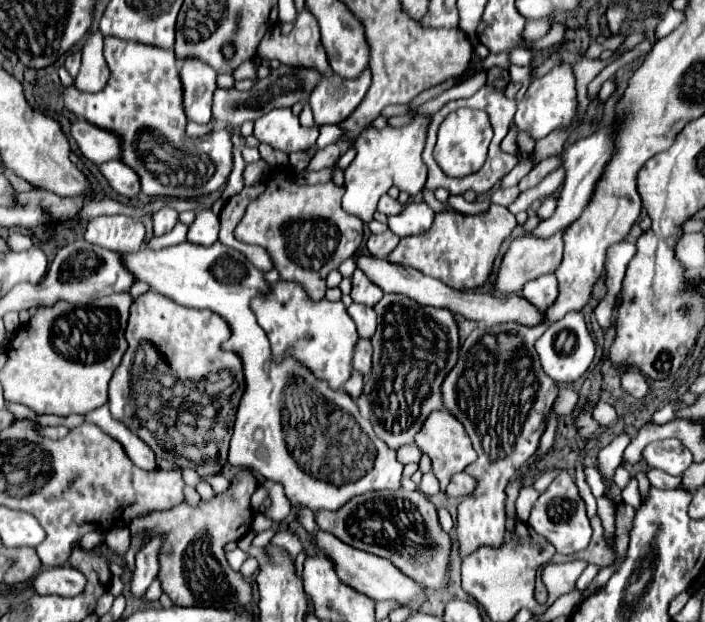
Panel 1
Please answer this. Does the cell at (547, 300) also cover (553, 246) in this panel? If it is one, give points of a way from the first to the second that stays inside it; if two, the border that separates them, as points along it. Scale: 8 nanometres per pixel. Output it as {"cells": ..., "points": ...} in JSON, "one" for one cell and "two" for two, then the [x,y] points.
{"cells":"two","points":[[519,294],[520,291],[523,289],[523,286],[527,282],[529,282],[529,280],[534,280],[535,278],[546,276],[547,274],[554,274]]}

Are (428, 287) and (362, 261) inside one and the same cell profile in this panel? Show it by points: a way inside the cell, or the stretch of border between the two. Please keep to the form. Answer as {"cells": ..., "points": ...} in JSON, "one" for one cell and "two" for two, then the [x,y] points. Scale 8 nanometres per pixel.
{"cells":"one","points":[[395,280]]}

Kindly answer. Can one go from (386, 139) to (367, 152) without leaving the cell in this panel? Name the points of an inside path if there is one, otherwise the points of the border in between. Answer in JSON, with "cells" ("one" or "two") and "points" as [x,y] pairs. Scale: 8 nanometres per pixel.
{"cells":"one","points":[[378,150]]}

